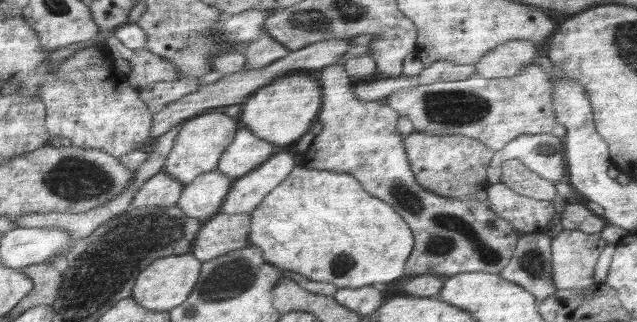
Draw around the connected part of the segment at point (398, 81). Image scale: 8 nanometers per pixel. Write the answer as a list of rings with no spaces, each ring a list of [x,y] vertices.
[[[400,74],[397,77],[387,77],[374,82],[353,82],[352,91],[358,99],[370,101],[384,99],[392,92],[398,92],[404,88],[414,88],[417,85],[416,77]]]

